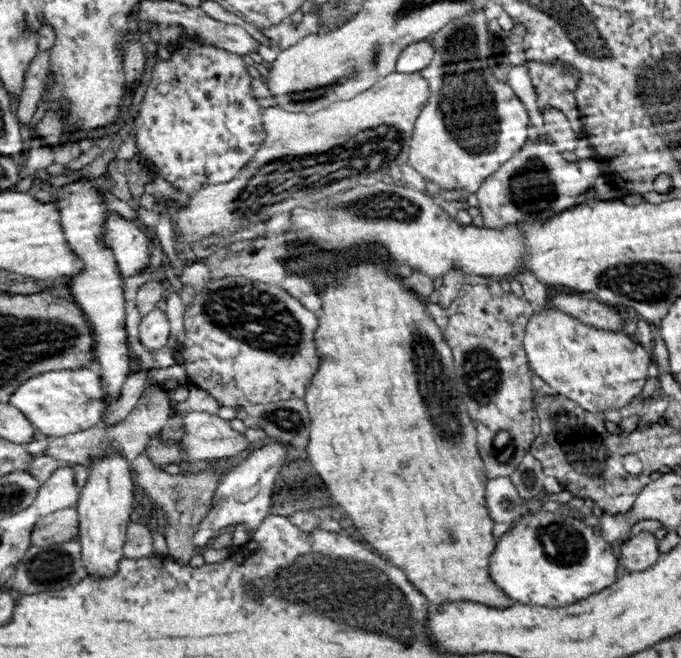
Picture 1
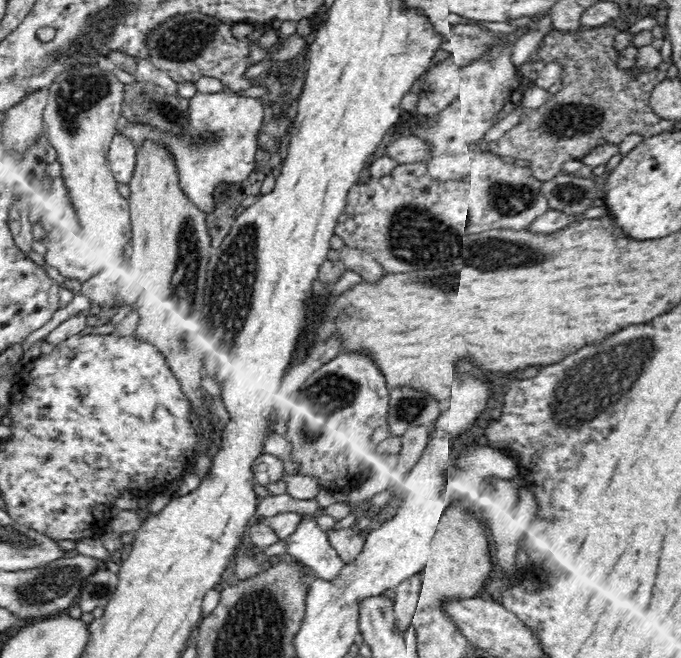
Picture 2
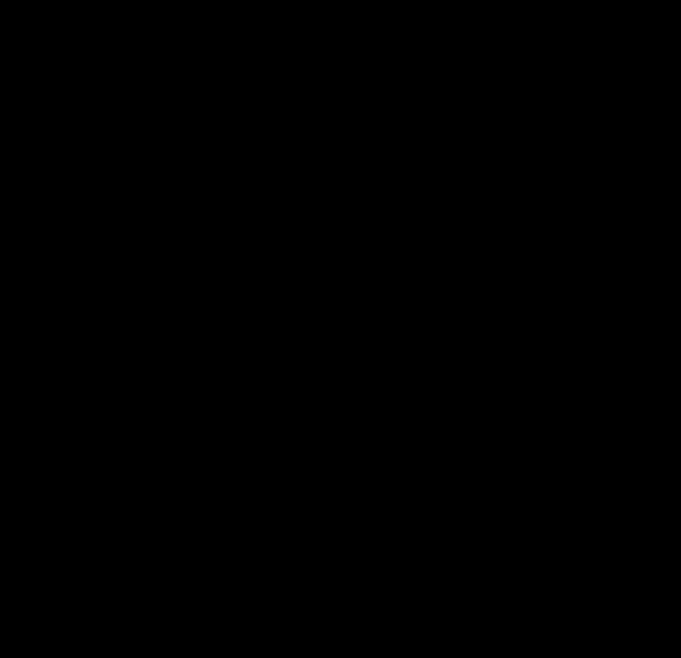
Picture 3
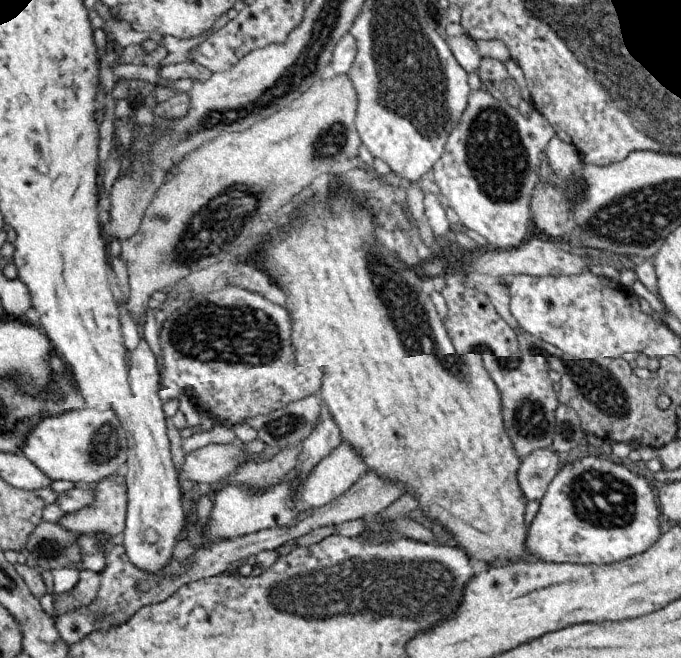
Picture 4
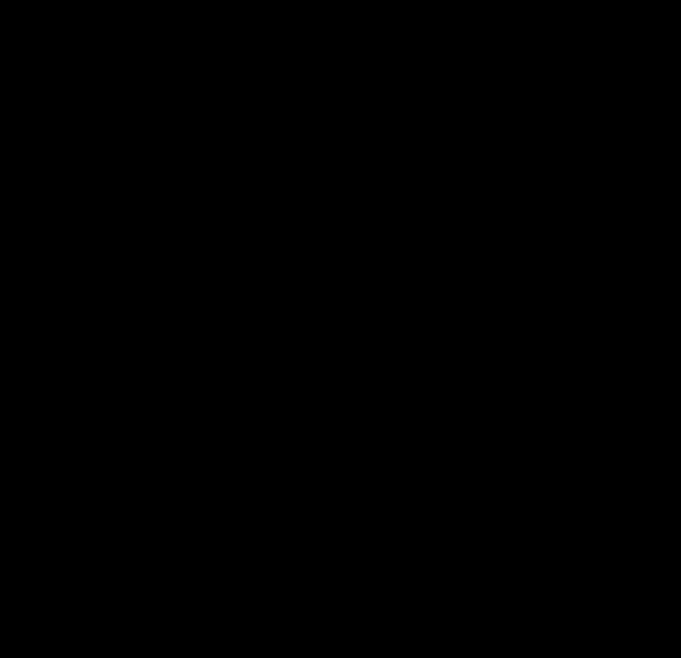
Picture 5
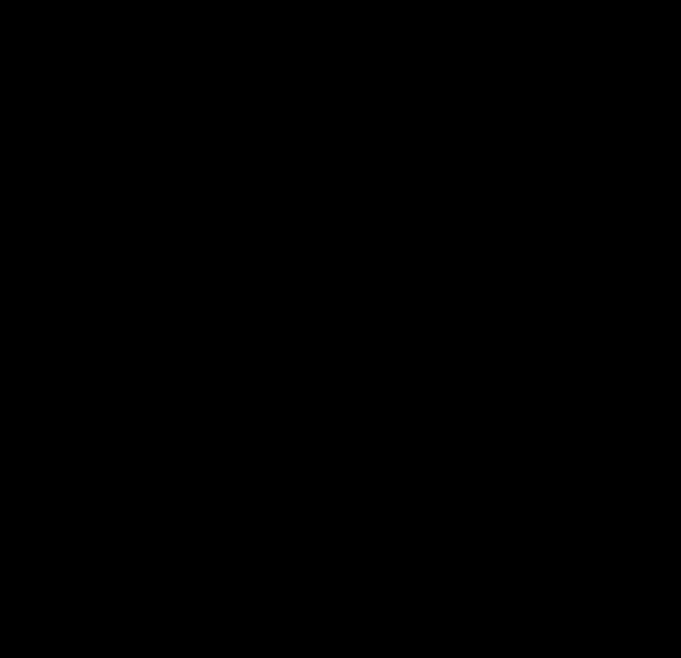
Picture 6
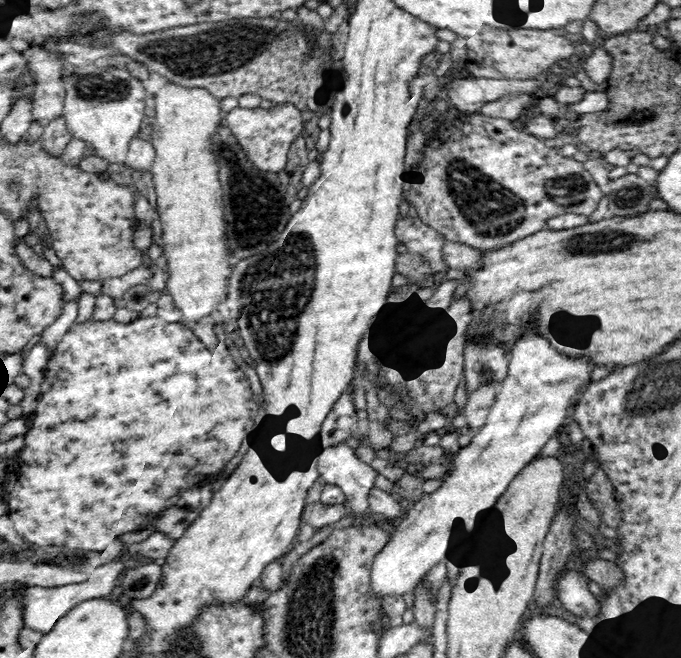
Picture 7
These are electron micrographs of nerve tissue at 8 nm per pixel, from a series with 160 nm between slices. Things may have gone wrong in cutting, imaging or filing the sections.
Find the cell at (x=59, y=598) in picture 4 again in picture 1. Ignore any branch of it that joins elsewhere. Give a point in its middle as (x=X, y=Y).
(x=61, y=527)

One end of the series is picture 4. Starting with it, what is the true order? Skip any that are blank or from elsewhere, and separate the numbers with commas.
4, 1, 2, 7

